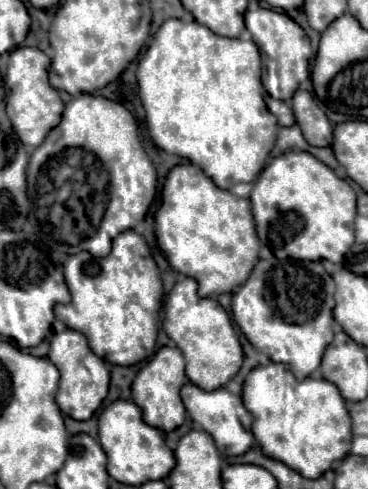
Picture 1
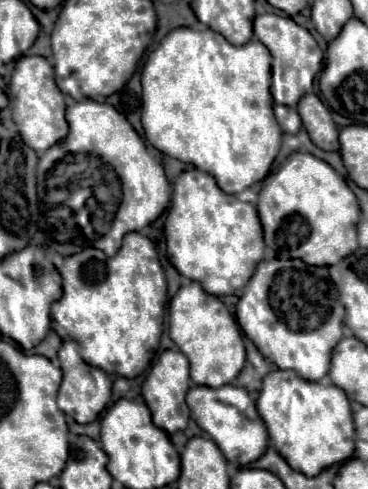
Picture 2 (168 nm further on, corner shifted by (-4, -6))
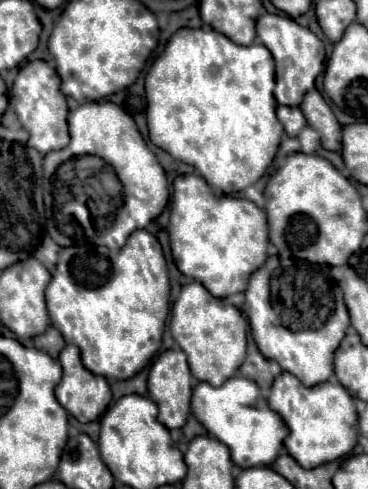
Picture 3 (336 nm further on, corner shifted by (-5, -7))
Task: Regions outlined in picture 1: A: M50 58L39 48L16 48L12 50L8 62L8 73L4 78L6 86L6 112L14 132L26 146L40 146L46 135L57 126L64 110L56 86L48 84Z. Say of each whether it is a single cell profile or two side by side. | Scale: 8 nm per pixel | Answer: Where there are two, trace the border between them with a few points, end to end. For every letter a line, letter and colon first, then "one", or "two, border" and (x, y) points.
A: one

